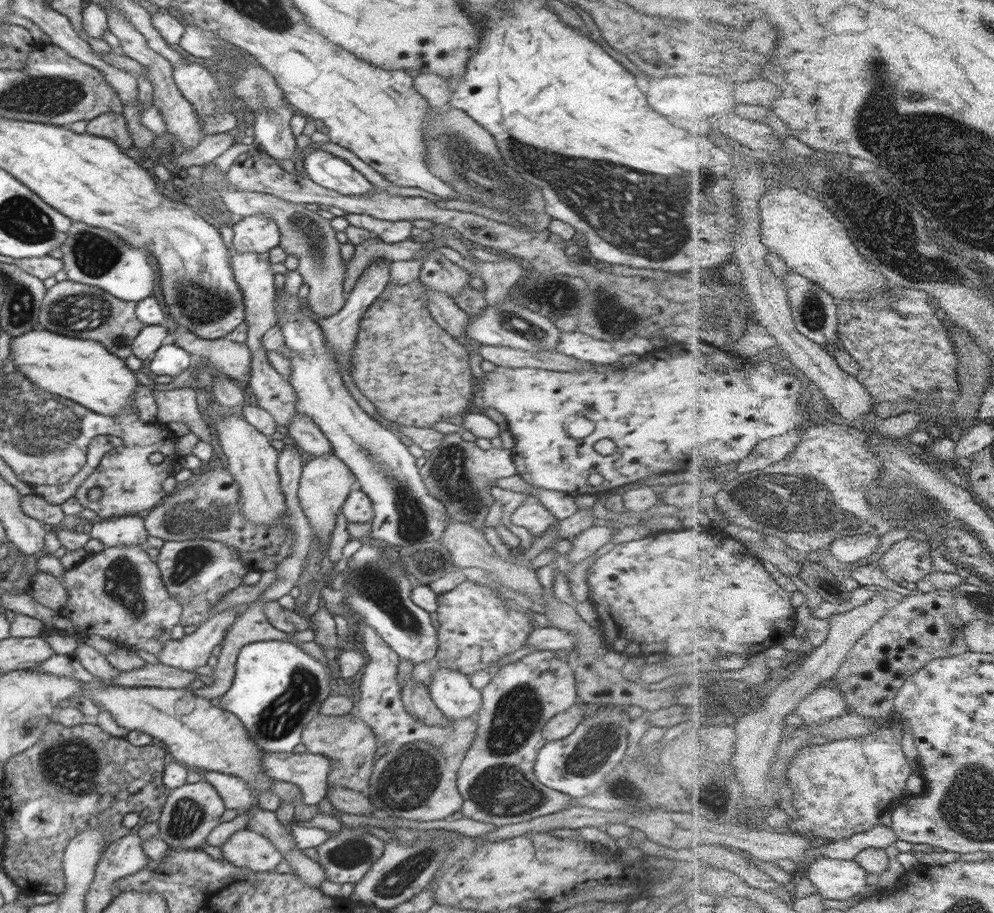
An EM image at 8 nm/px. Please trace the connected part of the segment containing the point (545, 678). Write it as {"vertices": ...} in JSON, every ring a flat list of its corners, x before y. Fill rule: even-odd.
{"vertices":[[538,650,528,654,513,664,497,668,488,684,481,689,481,695,477,735,457,771,457,789,463,798,460,812,464,817,500,827,579,806,575,805,571,796,544,786,533,773,535,759,547,743,542,736,544,725,550,718,579,701,574,672,569,668,566,658,558,658,556,651]]}

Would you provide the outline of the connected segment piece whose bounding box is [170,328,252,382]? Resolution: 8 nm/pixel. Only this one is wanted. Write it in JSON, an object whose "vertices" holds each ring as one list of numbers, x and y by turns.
{"vertices":[[177,328,170,334,174,338,174,344,191,355,201,357,204,363,223,372,223,376,231,378,234,382,246,382,251,379,252,355,245,343,234,342,224,337,206,340,186,328]]}

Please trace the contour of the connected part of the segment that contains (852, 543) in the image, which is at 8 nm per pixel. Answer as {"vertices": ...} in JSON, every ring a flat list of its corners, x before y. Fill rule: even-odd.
{"vertices":[[871,533,866,536,845,537,836,540,831,549,835,556,846,564,853,564,862,558,876,558,884,550,880,537]]}

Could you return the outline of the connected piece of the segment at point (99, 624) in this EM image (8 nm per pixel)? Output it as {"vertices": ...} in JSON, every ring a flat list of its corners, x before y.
{"vertices":[[106,547,98,554,88,555,78,566,66,569,63,573,63,586,68,595,68,604,61,613,75,625,74,636,78,641,98,634,119,645,158,656,165,643,171,640,170,631,179,624,182,606,168,595,160,576,160,569,156,562,150,560,146,547]]}

